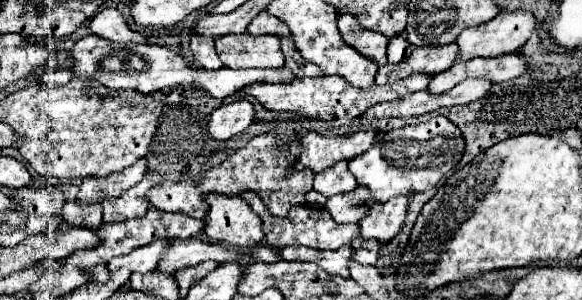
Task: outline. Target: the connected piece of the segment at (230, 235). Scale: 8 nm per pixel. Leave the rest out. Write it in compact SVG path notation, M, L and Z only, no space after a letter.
M206 193L204 201L208 203L204 233L212 241L236 247L256 247L264 239L260 217L242 197Z

